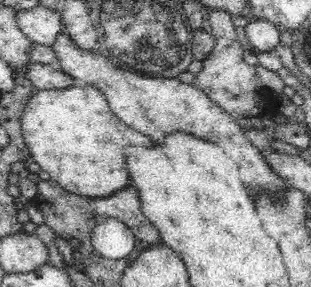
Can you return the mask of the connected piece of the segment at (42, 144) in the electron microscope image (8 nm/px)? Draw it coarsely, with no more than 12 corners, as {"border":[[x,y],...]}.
{"border":[[94,85],[42,90],[21,115],[33,160],[65,191],[130,185],[153,147]]}

